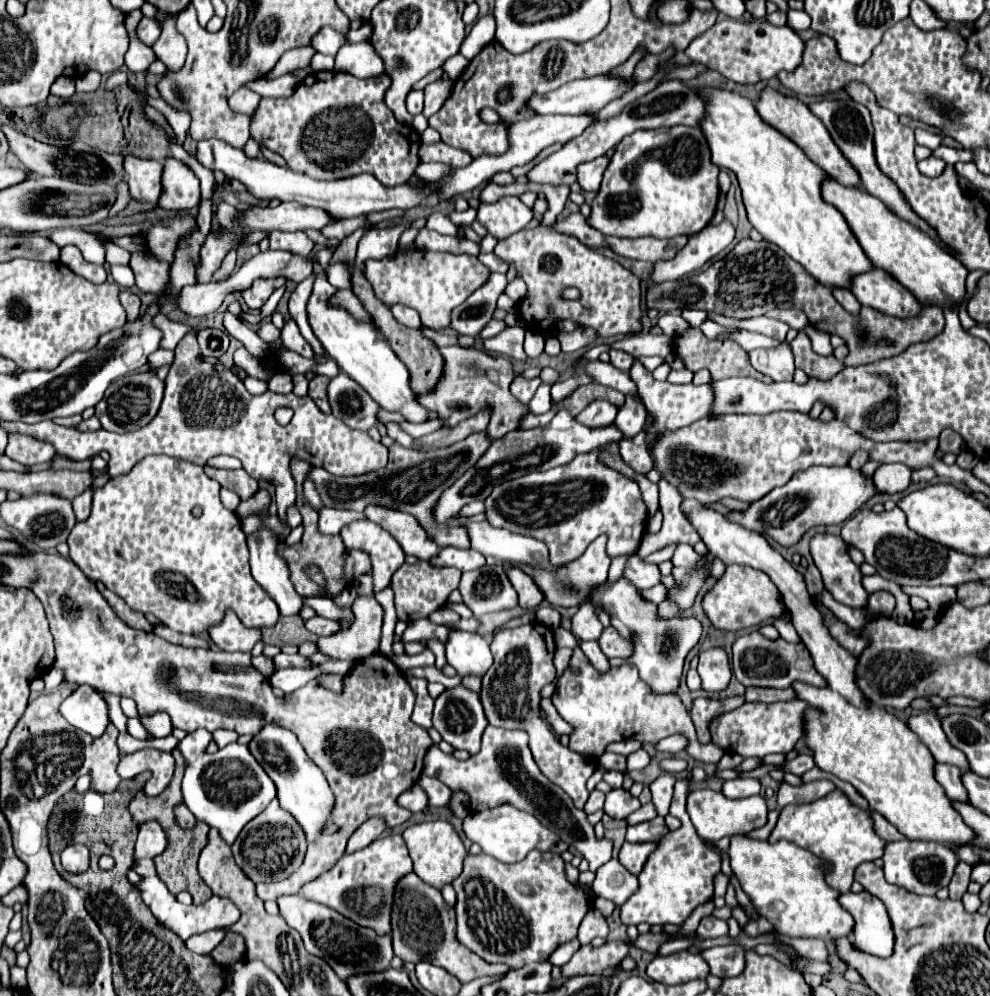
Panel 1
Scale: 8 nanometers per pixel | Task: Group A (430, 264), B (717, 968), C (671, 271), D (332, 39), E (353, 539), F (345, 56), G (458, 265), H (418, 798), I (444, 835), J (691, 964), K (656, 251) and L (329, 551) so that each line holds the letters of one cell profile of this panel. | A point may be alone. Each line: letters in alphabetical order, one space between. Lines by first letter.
A G
B
C
D
E
F
H
I
J
K
L

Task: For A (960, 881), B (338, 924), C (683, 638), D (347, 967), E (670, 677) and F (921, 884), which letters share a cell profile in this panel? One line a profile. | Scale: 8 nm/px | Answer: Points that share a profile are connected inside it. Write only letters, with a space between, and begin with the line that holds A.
A
B D
C E
F

